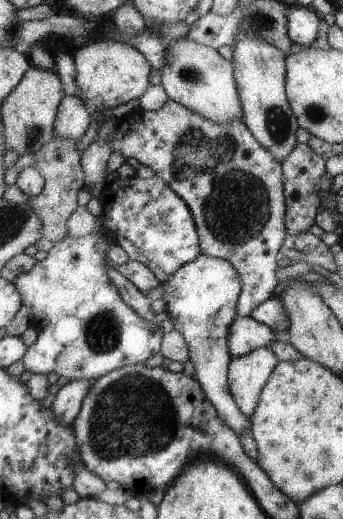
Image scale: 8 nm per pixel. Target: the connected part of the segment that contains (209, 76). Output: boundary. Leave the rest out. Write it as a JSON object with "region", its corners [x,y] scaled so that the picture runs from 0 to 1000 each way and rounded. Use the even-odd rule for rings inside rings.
{"region":[[[545,69],[496,83],[484,102],[484,125],[469,135],[469,164],[493,191],[636,237],[711,231],[711,208],[682,145],[682,118],[653,110],[630,92],[583,87]]]}

